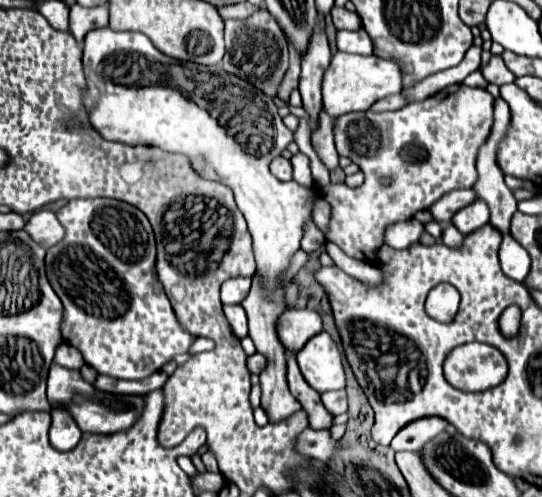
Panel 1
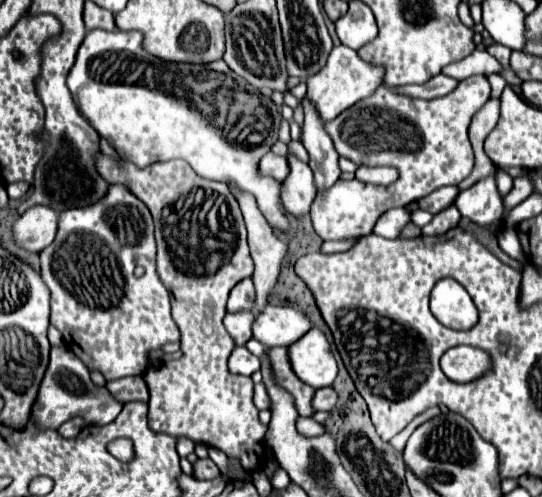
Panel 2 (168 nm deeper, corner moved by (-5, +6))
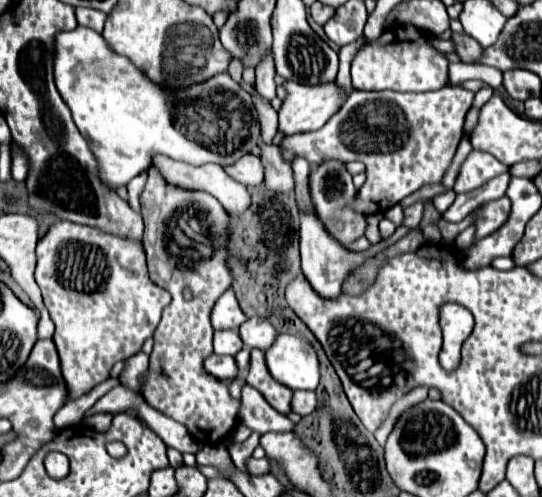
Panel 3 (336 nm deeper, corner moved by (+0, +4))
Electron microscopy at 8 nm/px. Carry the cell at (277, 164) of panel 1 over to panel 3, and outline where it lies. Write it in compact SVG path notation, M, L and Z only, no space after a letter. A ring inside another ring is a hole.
M245 154L231 166L223 166L223 170L245 186L259 186L263 182L261 160L259 160L259 156L253 156L253 154Z

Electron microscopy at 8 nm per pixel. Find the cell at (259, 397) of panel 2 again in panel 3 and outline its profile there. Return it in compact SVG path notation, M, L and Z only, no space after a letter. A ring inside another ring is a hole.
M247 384L241 388L239 424L245 424L257 434L289 432L293 428L293 422L285 414L279 414L275 408L271 408L267 400Z

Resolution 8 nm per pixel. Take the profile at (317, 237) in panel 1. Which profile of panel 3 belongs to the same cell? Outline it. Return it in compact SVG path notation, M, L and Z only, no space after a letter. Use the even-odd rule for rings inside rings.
M259 142L259 148L261 148L261 162L263 162L263 168L265 168L265 184L267 188L275 190L275 192L289 192L295 188L293 184L293 170L291 170L291 164L287 164L283 158L281 158L281 150L273 144L263 144Z

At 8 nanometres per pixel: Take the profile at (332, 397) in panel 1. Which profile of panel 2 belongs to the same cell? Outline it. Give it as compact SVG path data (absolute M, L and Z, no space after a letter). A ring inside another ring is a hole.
M320 388L314 394L312 406L316 410L332 410L336 406L336 400L338 400L338 394L336 394L334 388Z

